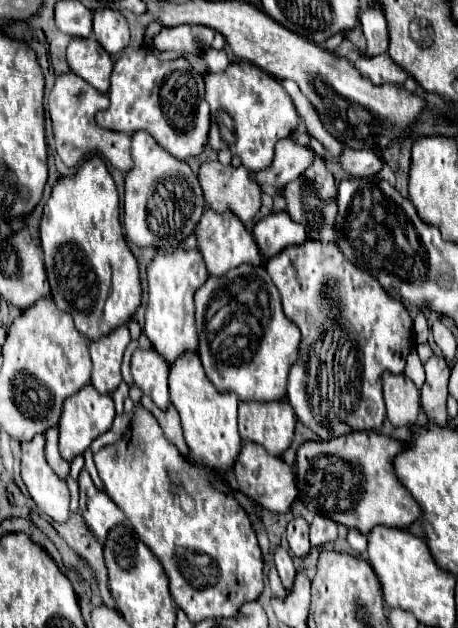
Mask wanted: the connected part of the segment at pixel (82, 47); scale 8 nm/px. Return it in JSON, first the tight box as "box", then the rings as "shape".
{"box":[67,38,113,92],"shape":[[[95,38],[71,40],[67,48],[67,62],[71,70],[87,80],[99,92],[109,90],[109,76],[113,72],[113,60]]]}

